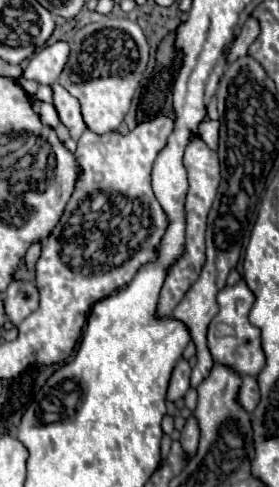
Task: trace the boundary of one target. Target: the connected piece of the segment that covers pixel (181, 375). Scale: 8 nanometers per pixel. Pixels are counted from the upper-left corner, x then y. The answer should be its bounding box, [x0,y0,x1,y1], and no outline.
[168,358,192,402]

